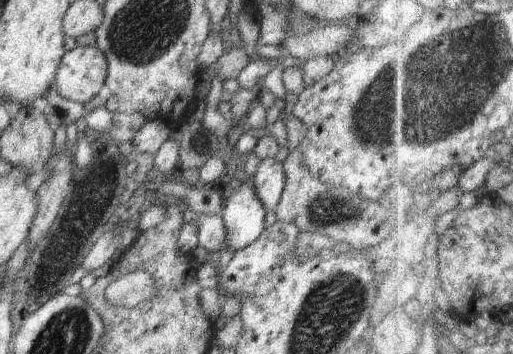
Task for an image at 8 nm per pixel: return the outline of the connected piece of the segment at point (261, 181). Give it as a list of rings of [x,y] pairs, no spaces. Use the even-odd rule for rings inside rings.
[[[275,158],[261,159],[257,172],[251,178],[255,195],[267,211],[275,211],[285,187],[285,172],[282,163]]]

